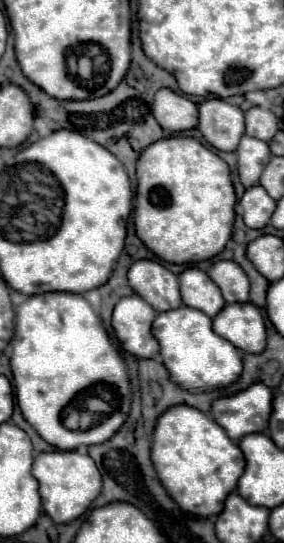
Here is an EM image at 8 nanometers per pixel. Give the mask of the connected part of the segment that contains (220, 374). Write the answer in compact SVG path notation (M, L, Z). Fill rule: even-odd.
M182 305L178 309L158 313L154 319L154 335L160 343L160 355L170 379L190 393L224 389L242 375L240 351L230 341L216 335L212 331L212 319L198 309Z

